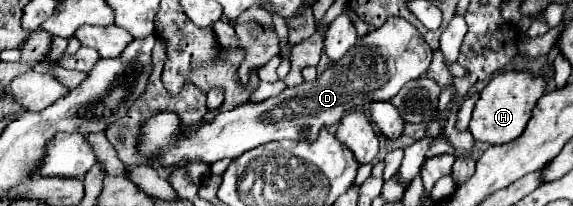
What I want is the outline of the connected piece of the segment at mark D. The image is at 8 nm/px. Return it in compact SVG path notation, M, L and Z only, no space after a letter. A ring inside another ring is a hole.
M392 16L380 28L374 28L366 36L358 38L358 42L338 62L330 64L314 82L304 80L302 84L286 88L282 94L264 102L248 102L230 112L220 112L212 122L198 124L192 132L180 128L176 114L160 112L152 116L144 124L144 142L140 142L140 150L144 154L156 154L156 158L166 166L176 166L192 160L214 164L224 156L238 158L240 154L272 140L288 138L314 142L318 132L336 124L344 112L368 106L368 102L390 100L406 82L424 76L430 60L432 50L420 32L404 18ZM268 114L272 114L272 120L266 120Z

